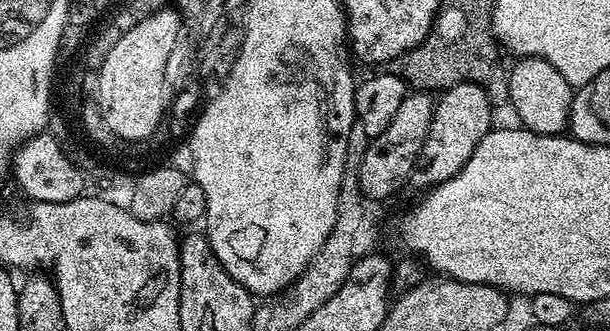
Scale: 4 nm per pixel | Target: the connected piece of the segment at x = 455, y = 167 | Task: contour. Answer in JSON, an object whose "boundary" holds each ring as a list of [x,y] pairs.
{"boundary":[[[462,82],[442,91],[435,103],[433,120],[429,124],[429,136],[419,153],[415,172],[409,179],[410,185],[430,188],[461,172],[469,156],[473,156],[473,148],[477,148],[477,144],[481,144],[483,137],[493,128],[491,115],[491,100],[476,82]]]}

